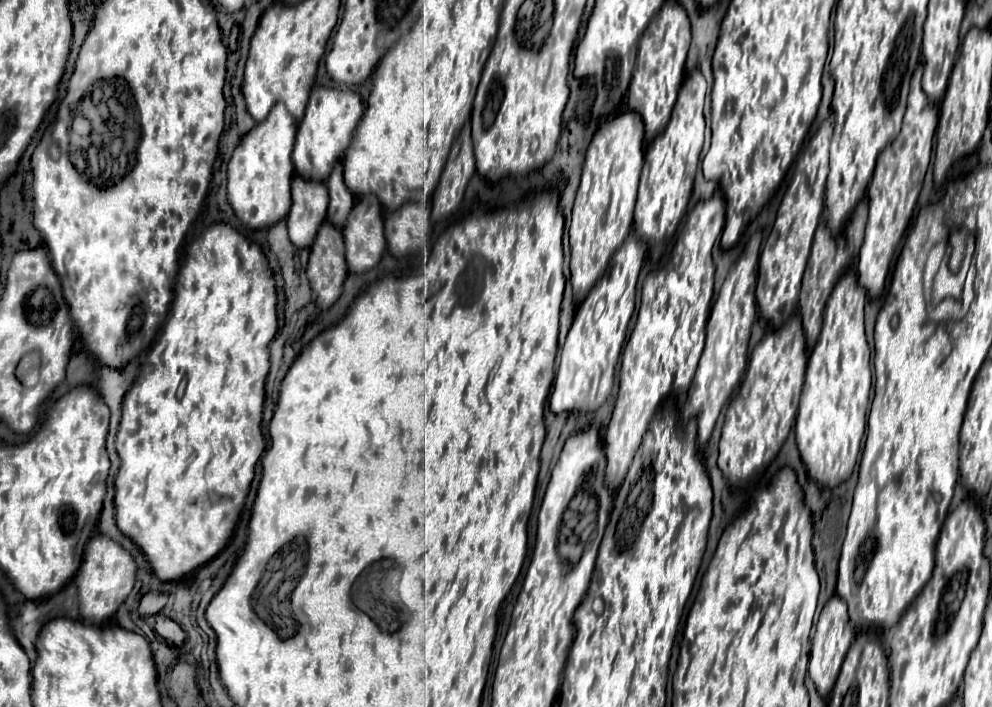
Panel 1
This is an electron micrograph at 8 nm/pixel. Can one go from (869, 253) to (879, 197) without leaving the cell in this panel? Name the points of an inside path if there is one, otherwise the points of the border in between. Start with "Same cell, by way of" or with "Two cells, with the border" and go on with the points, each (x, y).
Same cell, by way of (871, 225)

